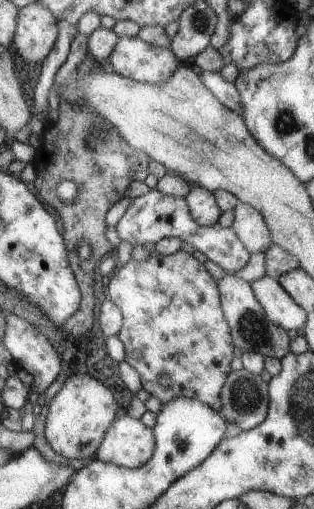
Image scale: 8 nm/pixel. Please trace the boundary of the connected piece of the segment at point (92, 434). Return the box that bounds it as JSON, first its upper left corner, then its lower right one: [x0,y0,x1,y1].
[45,370,118,460]

